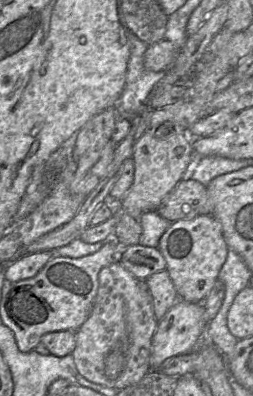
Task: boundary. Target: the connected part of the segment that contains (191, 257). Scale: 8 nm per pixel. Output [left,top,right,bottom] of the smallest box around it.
[159,215,228,303]

